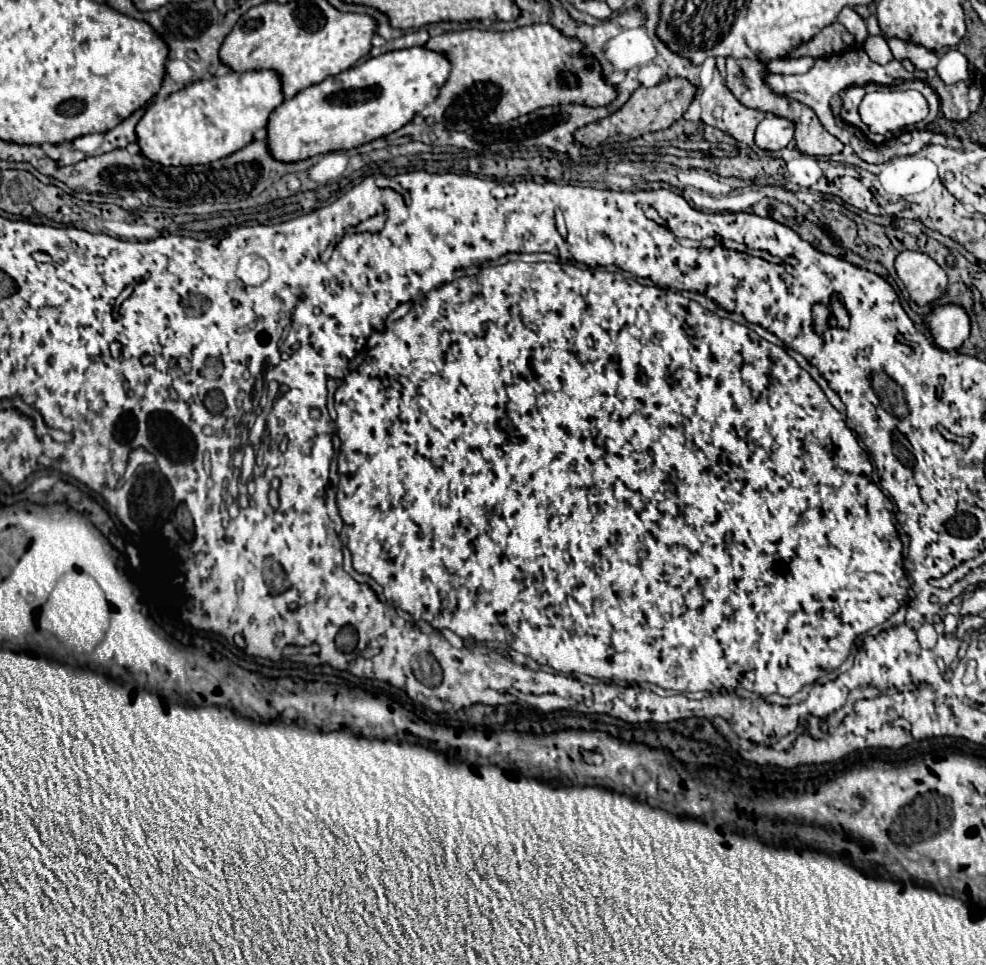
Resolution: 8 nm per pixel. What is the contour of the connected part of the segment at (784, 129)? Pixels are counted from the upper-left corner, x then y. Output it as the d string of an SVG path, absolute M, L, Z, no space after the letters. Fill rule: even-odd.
M766 114L766 118L756 128L754 140L764 150L786 148L794 140L794 124L782 116Z

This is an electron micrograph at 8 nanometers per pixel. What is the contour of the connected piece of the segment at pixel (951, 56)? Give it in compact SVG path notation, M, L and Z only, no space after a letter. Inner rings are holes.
M950 48L946 54L942 54L938 58L936 72L946 84L966 80L968 78L968 60L962 52L958 52L956 48Z

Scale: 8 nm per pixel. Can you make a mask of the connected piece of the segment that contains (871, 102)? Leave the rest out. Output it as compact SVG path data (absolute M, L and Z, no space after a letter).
M878 90L864 96L860 116L872 132L886 134L922 122L928 116L928 102L916 90Z

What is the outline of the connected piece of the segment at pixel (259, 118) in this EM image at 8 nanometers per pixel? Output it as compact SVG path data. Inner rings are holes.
M252 70L252 72L228 72L224 76L198 80L186 88L170 94L166 100L156 100L136 126L138 144L146 158L164 166L194 166L210 164L222 156L230 156L254 140L254 134L268 126L272 110L284 102L282 76L274 70Z

